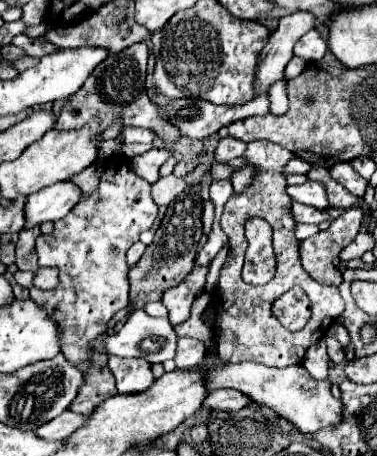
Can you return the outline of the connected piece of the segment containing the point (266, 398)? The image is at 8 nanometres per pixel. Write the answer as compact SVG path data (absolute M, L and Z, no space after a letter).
M204 358L202 366L208 368L208 388L236 388L256 400L262 406L276 410L276 414L290 420L302 432L316 432L326 426L338 426L342 422L340 410L344 410L342 402L330 394L328 382L316 382L302 364L294 364L288 368L268 368L256 362L242 362L230 366L212 366L210 358Z

